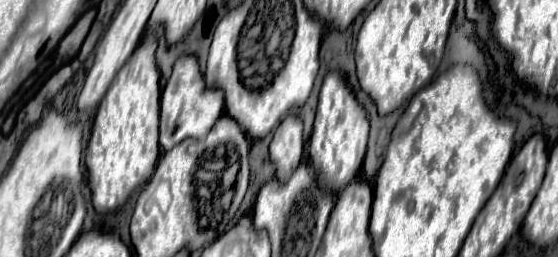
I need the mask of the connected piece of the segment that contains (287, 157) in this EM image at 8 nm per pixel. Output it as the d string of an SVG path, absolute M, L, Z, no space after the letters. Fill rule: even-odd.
M289 116L281 122L281 126L277 126L269 146L269 158L275 166L275 178L279 182L285 184L291 178L303 160L303 150L303 122L299 116Z

